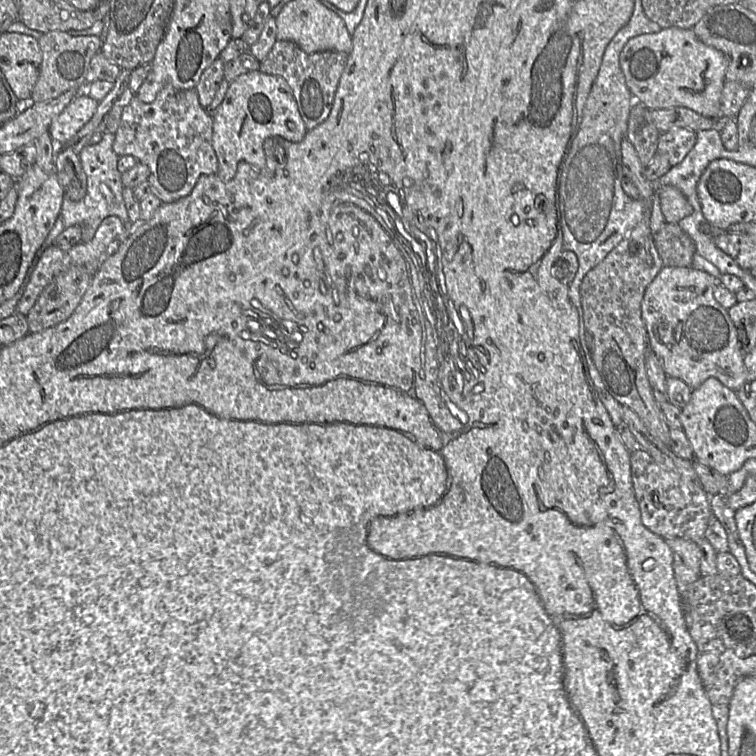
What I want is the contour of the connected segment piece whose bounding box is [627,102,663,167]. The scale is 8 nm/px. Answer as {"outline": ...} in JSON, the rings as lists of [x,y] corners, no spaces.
{"outline":[[[635,102],[630,111],[627,139],[635,148],[643,167],[657,154],[661,134],[651,118],[650,109]]]}

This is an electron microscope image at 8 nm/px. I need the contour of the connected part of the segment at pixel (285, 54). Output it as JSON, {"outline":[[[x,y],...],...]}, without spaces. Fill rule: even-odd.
{"outline":[[[277,40],[266,59],[260,62],[259,70],[286,80],[292,90],[306,130],[309,132],[328,118],[347,59],[346,53],[322,51],[308,54],[292,41]]]}

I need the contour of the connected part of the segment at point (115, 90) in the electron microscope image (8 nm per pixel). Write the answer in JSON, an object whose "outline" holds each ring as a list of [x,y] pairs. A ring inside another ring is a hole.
{"outline":[[[121,70],[111,91],[98,103],[91,120],[71,140],[64,145],[57,145],[56,149],[70,148],[78,155],[86,145],[89,145],[90,139],[95,134],[104,132],[115,134],[124,108],[135,95],[128,89],[131,71]]]}

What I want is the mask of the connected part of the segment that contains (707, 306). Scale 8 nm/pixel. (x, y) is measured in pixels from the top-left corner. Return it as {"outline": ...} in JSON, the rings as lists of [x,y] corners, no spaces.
{"outline":[[[663,267],[647,286],[642,302],[641,317],[647,333],[647,346],[655,353],[665,374],[685,382],[691,389],[698,388],[709,377],[716,378],[725,387],[736,392],[746,381],[744,353],[737,330],[728,314],[714,298],[719,278],[691,267]]]}

